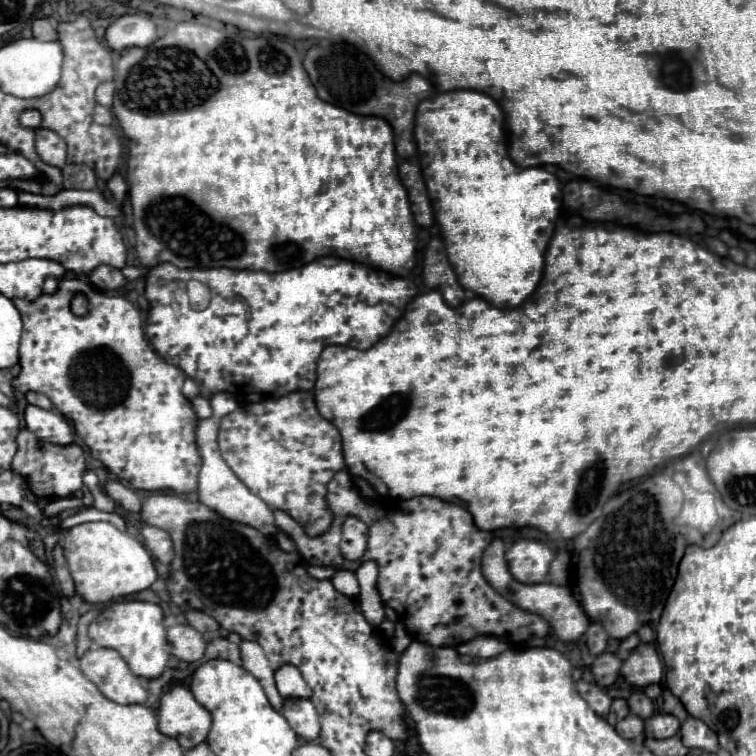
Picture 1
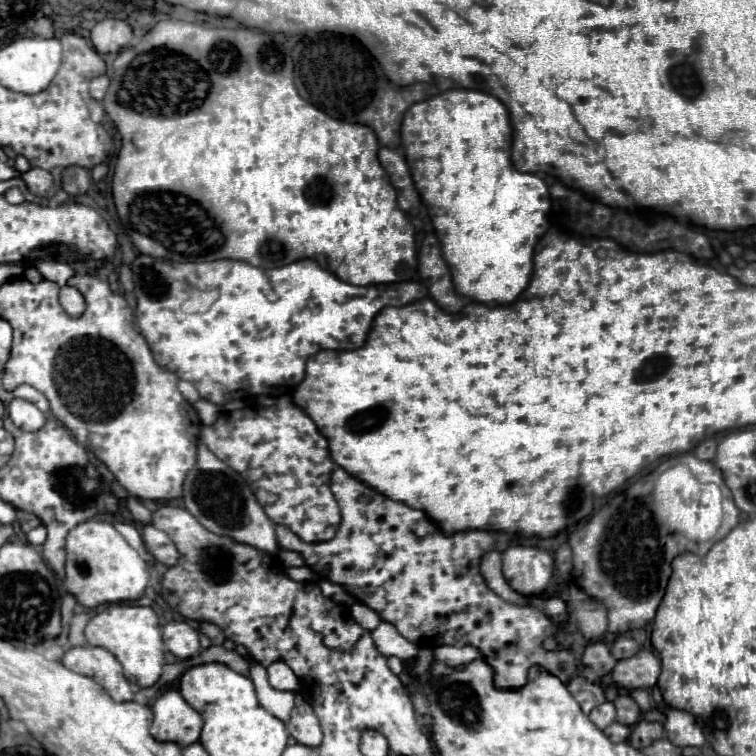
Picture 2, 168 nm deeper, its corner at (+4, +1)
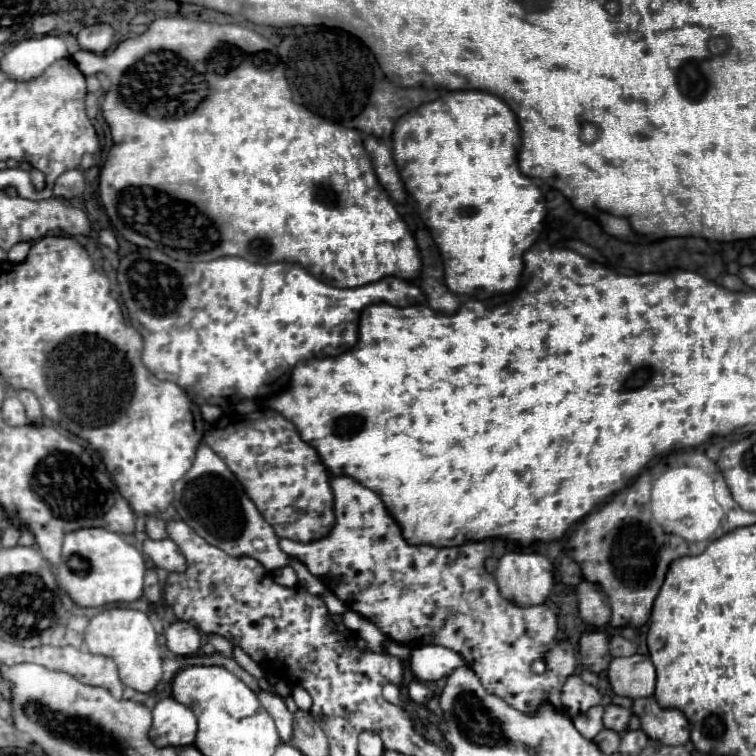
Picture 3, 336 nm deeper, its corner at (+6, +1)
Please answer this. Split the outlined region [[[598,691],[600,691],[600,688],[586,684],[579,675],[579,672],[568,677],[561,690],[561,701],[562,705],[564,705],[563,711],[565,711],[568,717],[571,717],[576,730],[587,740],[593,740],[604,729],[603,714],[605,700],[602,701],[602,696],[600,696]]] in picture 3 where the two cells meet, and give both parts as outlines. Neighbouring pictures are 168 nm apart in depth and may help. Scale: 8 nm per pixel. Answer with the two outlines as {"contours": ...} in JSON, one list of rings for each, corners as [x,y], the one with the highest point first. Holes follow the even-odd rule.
{"contours":[[[[579,672],[568,677],[561,690],[561,701],[564,705],[563,711],[568,717],[575,716],[590,710],[594,706],[604,704],[600,696],[600,688],[586,684],[579,675]]],[[[604,704],[594,706],[587,710],[586,712],[575,716],[572,719],[574,727],[582,735],[583,738],[587,740],[593,740],[601,730],[604,729],[603,725],[603,714],[604,714]]]]}

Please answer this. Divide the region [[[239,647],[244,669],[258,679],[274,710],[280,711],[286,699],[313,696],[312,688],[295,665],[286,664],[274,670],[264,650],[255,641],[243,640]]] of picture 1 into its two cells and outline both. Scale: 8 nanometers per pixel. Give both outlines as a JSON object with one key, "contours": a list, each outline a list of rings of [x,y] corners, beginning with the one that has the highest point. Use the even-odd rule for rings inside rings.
{"contours":[[[[243,640],[239,647],[244,669],[258,679],[266,693],[270,706],[274,710],[280,711],[284,705],[284,700],[282,700],[278,689],[276,689],[275,670],[270,666],[269,659],[266,657],[264,650],[255,641]]],[[[282,665],[282,667],[275,670],[274,679],[276,689],[278,689],[282,700],[289,698],[308,699],[313,696],[312,688],[308,686],[302,672],[295,665]]]]}

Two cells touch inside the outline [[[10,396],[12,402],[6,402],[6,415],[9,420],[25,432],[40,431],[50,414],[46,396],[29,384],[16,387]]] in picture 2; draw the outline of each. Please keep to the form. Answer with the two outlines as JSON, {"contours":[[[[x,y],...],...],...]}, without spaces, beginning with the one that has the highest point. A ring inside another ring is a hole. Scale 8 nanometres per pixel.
{"contours":[[[[21,384],[20,386],[16,387],[16,389],[10,393],[10,396],[28,400],[28,402],[32,402],[32,404],[37,406],[37,408],[45,414],[50,414],[49,402],[46,396],[29,384]]],[[[12,397],[12,402],[6,402],[6,415],[13,424],[25,432],[36,432],[46,424],[48,414],[37,408],[32,402],[23,398]]]]}

